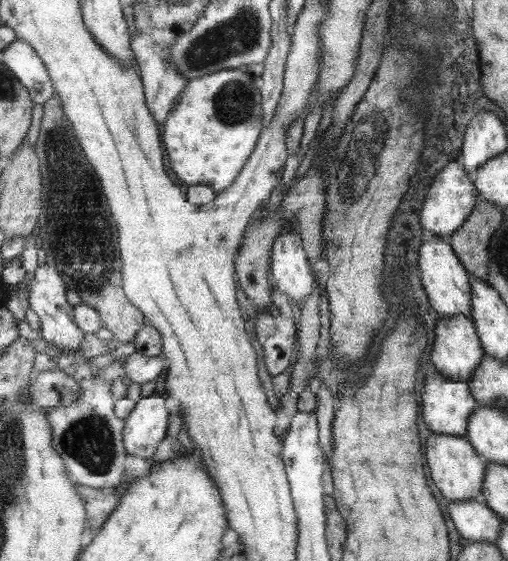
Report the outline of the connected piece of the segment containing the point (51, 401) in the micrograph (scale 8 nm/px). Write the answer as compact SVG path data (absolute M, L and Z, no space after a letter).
M59 367L33 376L28 390L33 399L33 405L48 409L73 404L75 398L79 396L77 382Z

